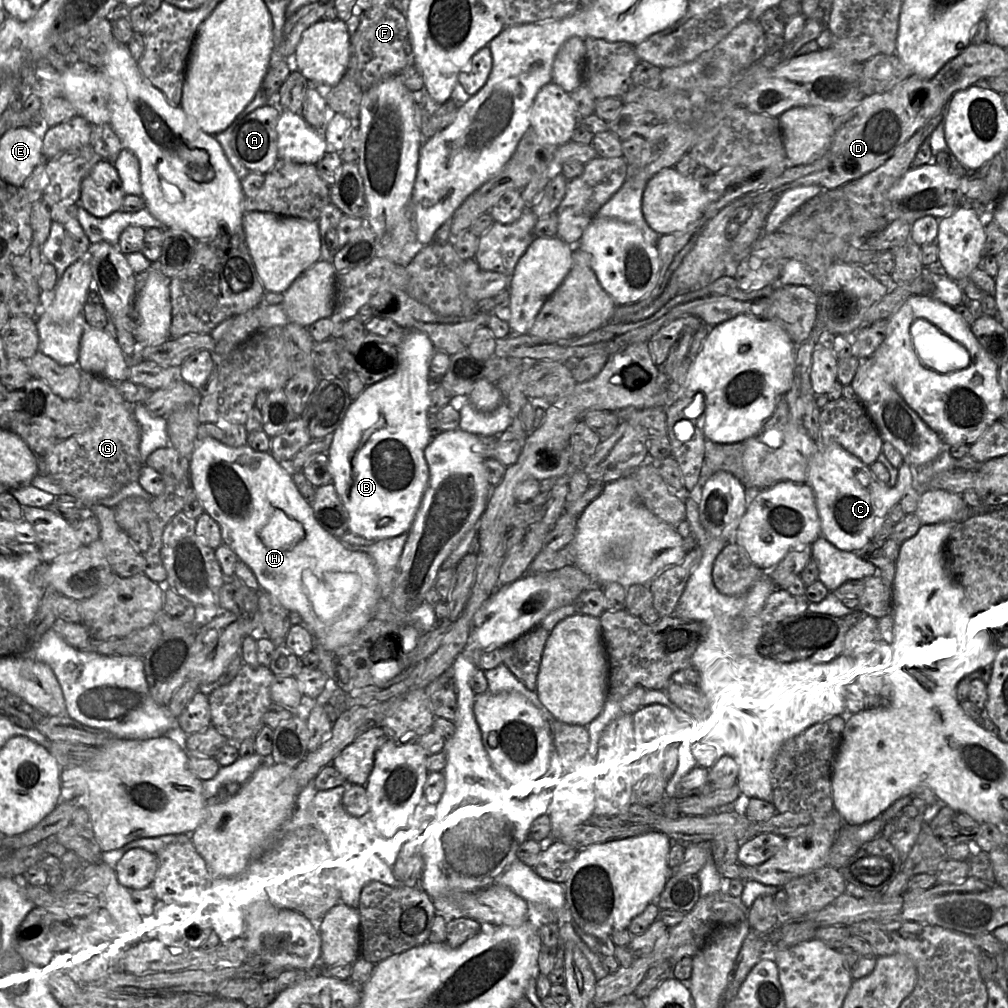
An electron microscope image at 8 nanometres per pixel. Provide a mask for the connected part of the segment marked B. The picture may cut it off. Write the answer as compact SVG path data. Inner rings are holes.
M418 330L407 331L401 345L398 347L399 366L396 372L377 383L366 386L363 392L351 402L341 424L333 432L333 439L327 451L332 483L334 484L337 494L347 511L349 531L366 539L379 541L408 533L427 488L430 474L424 451L432 440L428 429L428 409L431 404L431 390L433 387L429 379L429 366L435 350L439 349L435 348L427 334Z

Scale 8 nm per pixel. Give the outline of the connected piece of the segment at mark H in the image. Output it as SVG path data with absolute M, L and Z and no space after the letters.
M207 437L197 442L189 462L190 486L196 491L204 511L218 523L221 530L222 542L230 547L236 553L239 560L243 561L253 571L259 583L260 590L276 597L289 611L296 611L300 614L302 624L309 629L314 637L314 646L316 643L327 651L334 651L350 642L374 617L376 606L380 600L378 577L371 557L365 552L349 550L343 546L338 538L321 527L314 516L311 504L298 491L292 475L269 451L256 451L248 444L240 447L230 447L214 438Z

